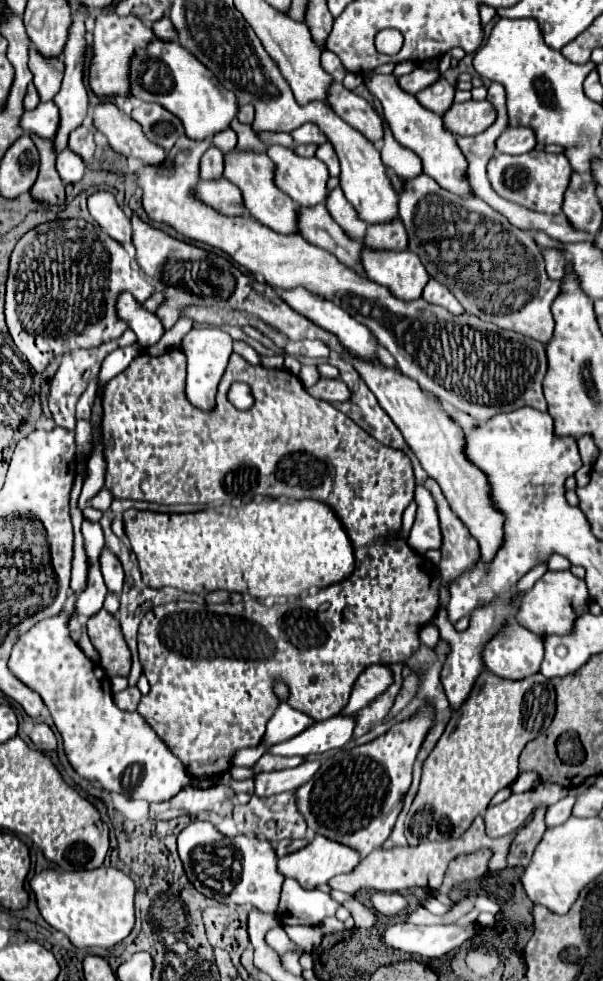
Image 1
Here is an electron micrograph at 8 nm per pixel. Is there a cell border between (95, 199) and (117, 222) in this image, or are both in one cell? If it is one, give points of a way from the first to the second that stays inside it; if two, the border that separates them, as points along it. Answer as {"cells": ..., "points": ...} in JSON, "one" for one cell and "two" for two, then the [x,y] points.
{"cells":"one","points":[[116,223]]}

